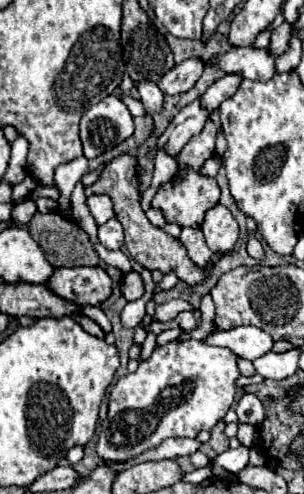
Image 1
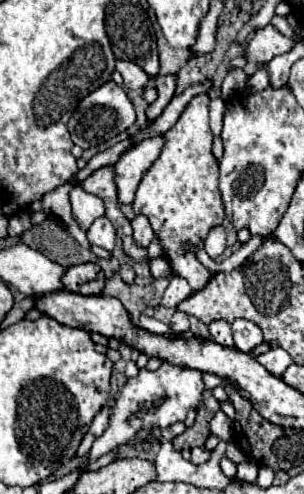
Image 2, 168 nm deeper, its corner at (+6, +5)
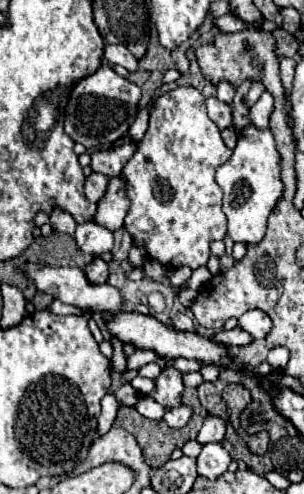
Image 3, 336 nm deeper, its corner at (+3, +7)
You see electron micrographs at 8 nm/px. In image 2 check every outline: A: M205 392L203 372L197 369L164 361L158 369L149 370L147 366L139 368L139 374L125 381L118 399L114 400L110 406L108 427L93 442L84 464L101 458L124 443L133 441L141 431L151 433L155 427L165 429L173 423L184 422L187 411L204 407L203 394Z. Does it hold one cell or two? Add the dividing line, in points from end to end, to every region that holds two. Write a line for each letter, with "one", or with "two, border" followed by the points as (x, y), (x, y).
A: one

